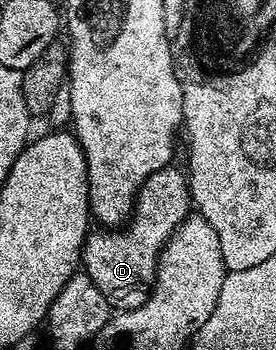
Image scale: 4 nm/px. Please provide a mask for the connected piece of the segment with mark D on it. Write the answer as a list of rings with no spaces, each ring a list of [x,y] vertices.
[[[176,166],[160,168],[144,180],[125,228],[94,228],[86,235],[81,269],[104,292],[111,307],[119,311],[140,308],[148,300],[166,241],[178,231],[185,218],[191,217],[190,184],[187,175],[183,171],[181,174]]]

